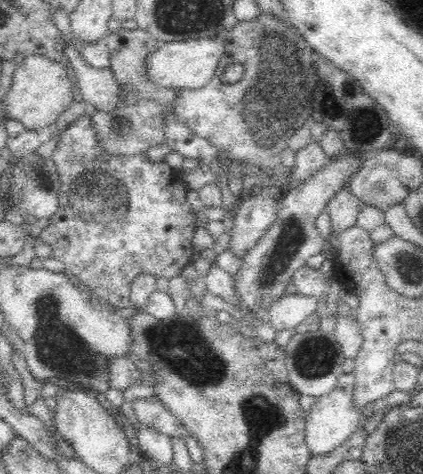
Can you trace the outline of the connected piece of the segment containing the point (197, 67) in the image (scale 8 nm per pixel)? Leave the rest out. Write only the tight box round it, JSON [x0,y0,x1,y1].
[150,31,230,89]

